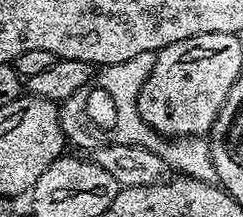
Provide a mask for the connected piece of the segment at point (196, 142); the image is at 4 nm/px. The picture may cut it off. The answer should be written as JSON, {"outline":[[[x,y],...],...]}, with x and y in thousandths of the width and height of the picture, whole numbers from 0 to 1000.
{"outline":[[[634,230],[580,240],[580,258],[547,258],[547,276],[514,276],[514,295],[432,304],[403,327],[399,378],[407,359],[412,406],[440,415],[461,479],[473,484],[469,650],[613,682],[613,700],[663,719],[663,737],[687,751],[708,788],[733,793],[741,806],[807,820],[831,839],[897,843],[901,816],[877,774],[868,733],[868,664],[848,631],[790,627],[716,645],[675,636],[642,599],[613,590],[613,571],[597,571],[597,553],[580,553],[580,516],[564,498],[564,442],[580,424],[597,369],[613,369],[613,332],[630,332],[638,253]]]}

